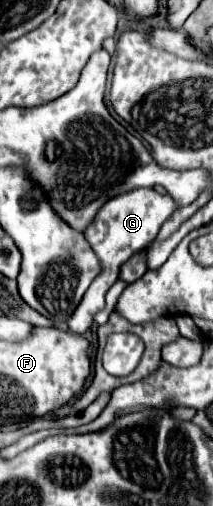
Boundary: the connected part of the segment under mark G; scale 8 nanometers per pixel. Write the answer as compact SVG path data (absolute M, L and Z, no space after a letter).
M155 189L129 191L129 193L119 195L113 201L105 203L105 207L101 207L101 211L97 213L95 223L89 225L89 229L85 229L85 237L89 239L89 245L93 247L93 251L97 253L97 257L101 259L101 265L105 267L105 271L101 271L101 275L91 283L89 291L85 293L85 299L79 303L77 311L67 321L71 333L83 335L85 331L89 331L89 327L93 325L93 315L105 307L105 295L107 295L109 287L117 281L121 265L129 257L133 257L135 253L143 251L149 243L153 243L153 239L157 237L161 225L177 209L181 209L181 205L171 195L167 195L167 193L159 195Z

